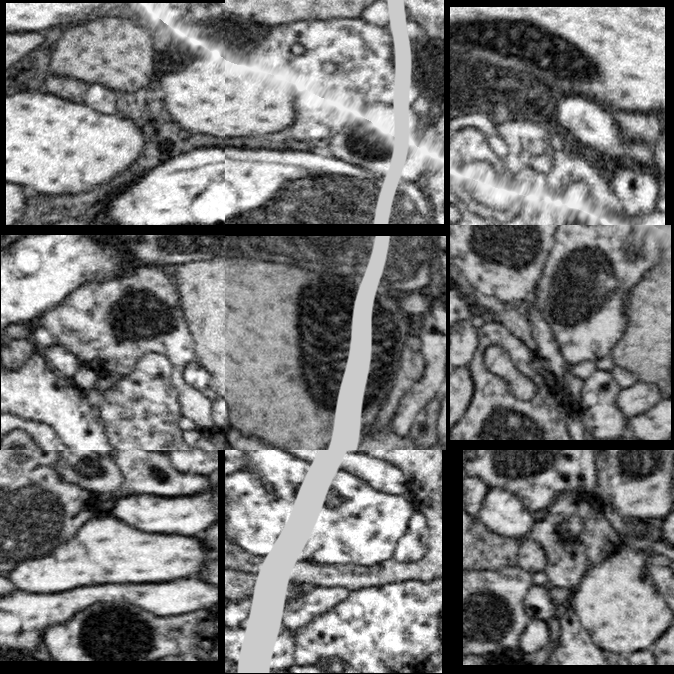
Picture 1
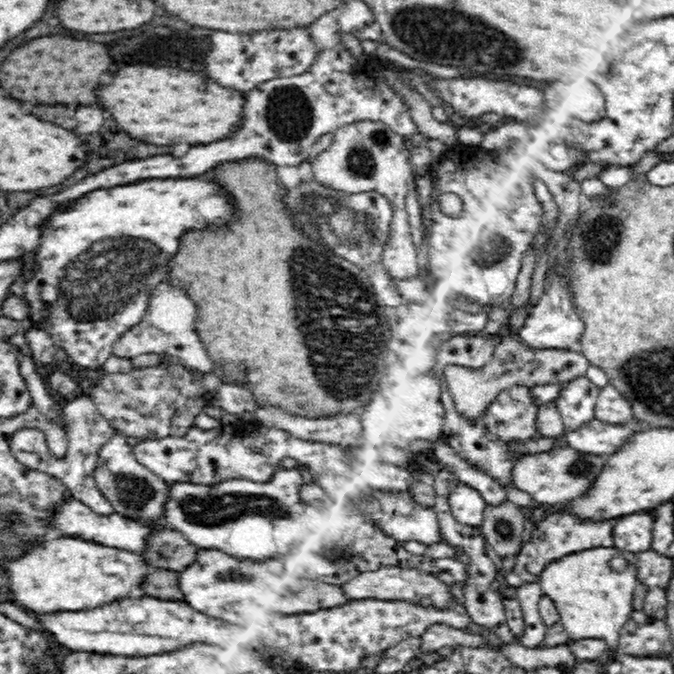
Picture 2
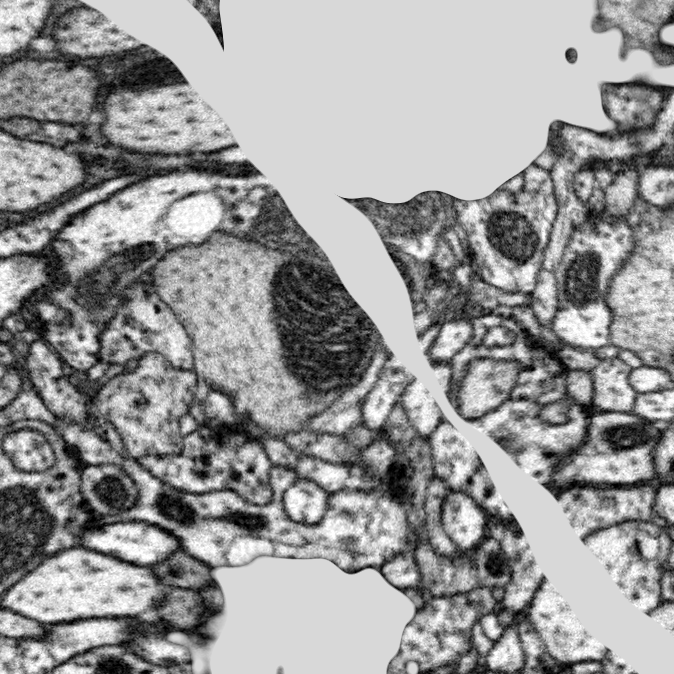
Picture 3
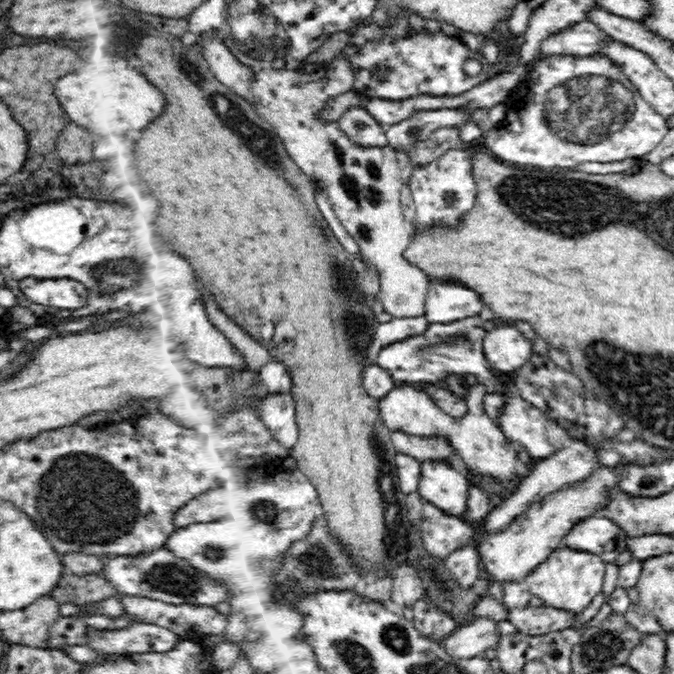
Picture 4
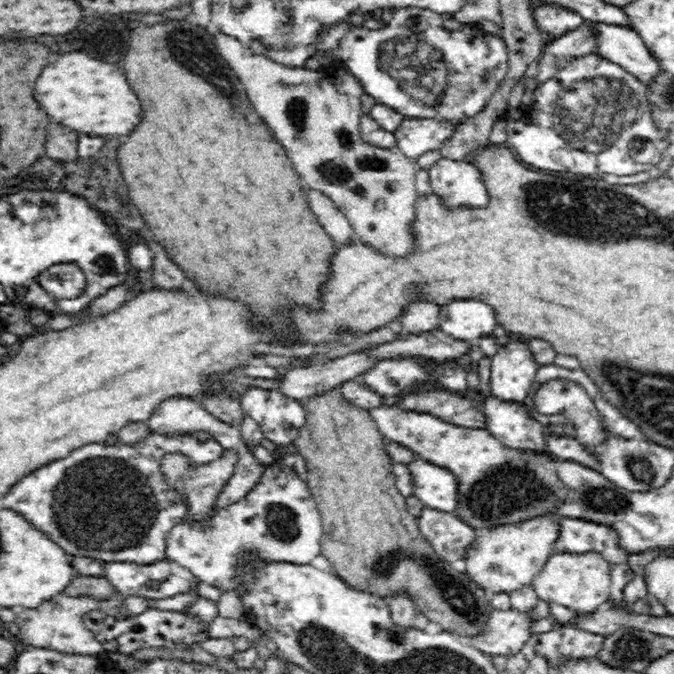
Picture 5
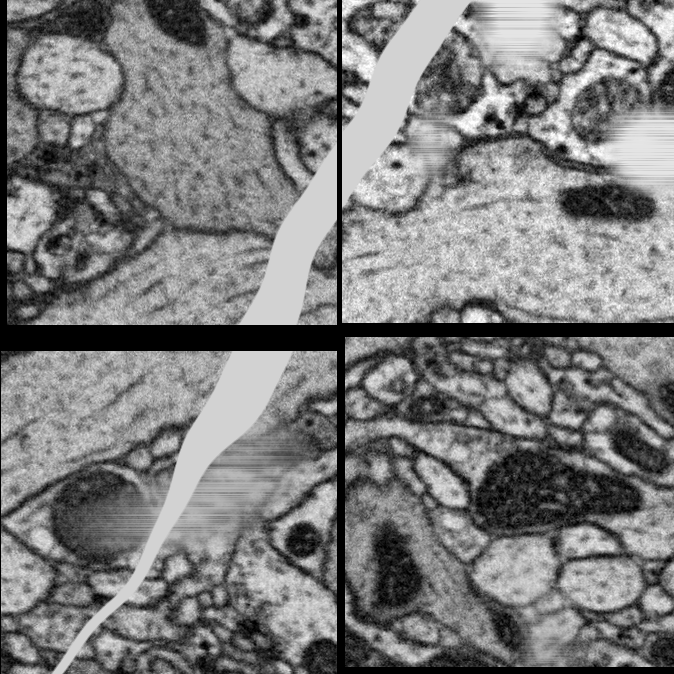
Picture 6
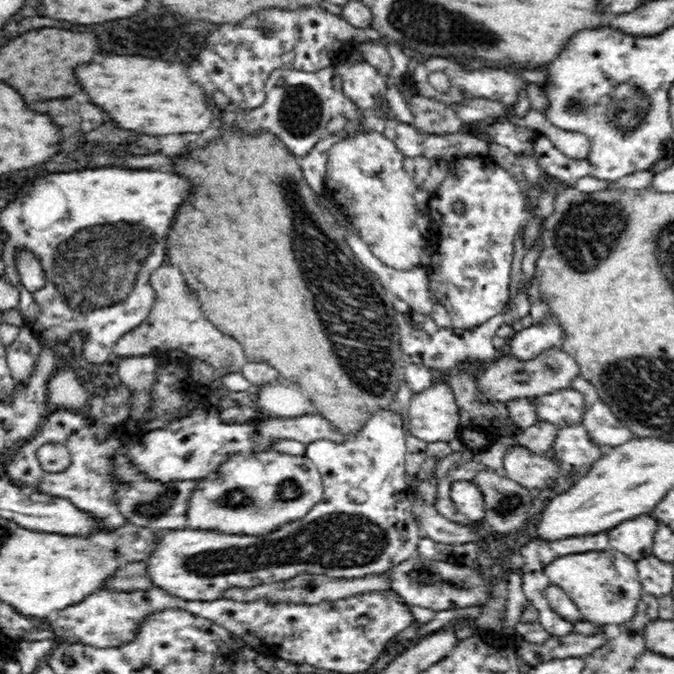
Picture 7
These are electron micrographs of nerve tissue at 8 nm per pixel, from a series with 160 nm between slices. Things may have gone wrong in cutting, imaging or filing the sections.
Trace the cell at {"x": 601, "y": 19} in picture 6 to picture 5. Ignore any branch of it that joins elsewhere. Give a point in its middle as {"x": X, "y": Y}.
{"x": 622, "y": 46}

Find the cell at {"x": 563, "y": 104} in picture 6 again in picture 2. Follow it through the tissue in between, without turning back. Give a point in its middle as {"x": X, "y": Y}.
{"x": 647, "y": 65}

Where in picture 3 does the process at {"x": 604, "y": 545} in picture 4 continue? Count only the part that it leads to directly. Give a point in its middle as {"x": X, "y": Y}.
{"x": 673, "y": 502}

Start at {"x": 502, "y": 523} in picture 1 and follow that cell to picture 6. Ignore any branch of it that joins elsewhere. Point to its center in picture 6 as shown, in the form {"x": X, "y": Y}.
{"x": 442, "y": 484}

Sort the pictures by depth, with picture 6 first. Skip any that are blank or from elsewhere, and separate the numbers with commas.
6, 5, 4, 7, 2, 3, 1

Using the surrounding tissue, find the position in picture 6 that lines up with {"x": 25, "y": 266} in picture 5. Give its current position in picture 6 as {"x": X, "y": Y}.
{"x": 12, "y": 241}

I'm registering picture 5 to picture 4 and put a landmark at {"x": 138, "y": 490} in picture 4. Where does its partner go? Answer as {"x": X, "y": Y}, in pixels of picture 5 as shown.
{"x": 150, "y": 489}

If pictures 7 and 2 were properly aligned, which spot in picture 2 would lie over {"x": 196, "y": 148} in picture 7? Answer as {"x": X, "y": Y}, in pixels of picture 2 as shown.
{"x": 188, "y": 158}

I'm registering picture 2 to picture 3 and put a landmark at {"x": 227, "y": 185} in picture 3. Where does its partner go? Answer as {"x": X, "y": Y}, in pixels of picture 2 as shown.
{"x": 244, "y": 181}

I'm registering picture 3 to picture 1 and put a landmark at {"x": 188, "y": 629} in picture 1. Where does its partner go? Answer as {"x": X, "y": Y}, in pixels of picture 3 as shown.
{"x": 179, "y": 664}

